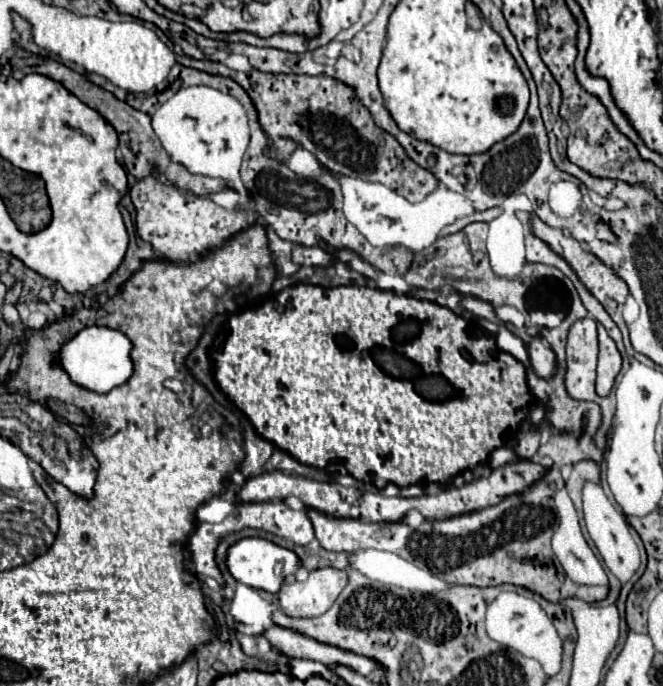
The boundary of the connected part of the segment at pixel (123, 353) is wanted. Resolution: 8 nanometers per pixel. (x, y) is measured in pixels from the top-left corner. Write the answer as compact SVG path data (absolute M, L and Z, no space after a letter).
M86 327L60 349L58 359L74 383L96 393L108 393L110 389L130 379L132 375L130 351L132 351L132 343L124 333L108 327Z

